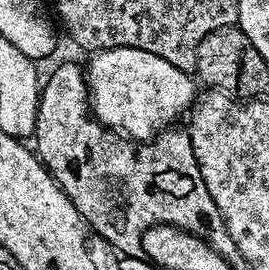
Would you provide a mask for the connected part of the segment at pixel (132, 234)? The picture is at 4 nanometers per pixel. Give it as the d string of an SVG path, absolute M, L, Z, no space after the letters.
M63 62L42 83L33 149L88 226L104 243L111 245L112 242L119 250L138 251L143 244L143 233L154 226L182 226L192 232L202 231L202 226L208 226L213 233L226 235L221 212L217 204L213 204L205 180L201 180L201 168L197 168L193 156L190 133L179 129L168 128L142 144L108 130L89 113L89 87L84 67L75 62Z

